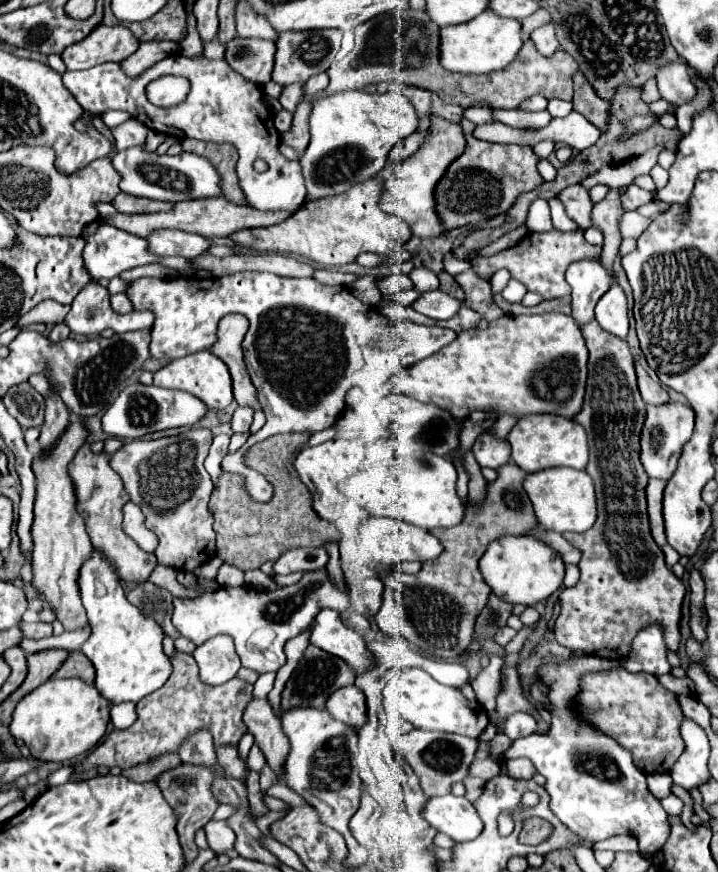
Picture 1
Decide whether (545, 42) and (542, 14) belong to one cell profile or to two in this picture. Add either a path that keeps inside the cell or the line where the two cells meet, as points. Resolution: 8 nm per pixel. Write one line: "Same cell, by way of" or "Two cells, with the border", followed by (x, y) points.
Two cells, with the border (528, 38), (528, 36), (535, 29), (541, 28), (541, 25), (546, 25), (547, 23), (552, 22)

